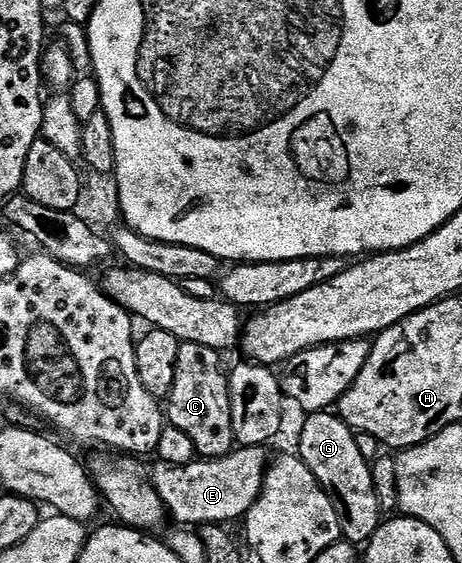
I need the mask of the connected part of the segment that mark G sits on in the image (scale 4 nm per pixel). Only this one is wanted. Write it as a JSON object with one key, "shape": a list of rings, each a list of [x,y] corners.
{"shape":[[[320,411],[310,414],[306,419],[308,421],[299,433],[297,455],[331,496],[331,501],[339,513],[342,540],[352,543],[370,541],[381,524],[381,510],[371,474],[372,462],[367,461],[365,455],[361,455],[355,433],[343,422],[342,417],[331,411]]]}

